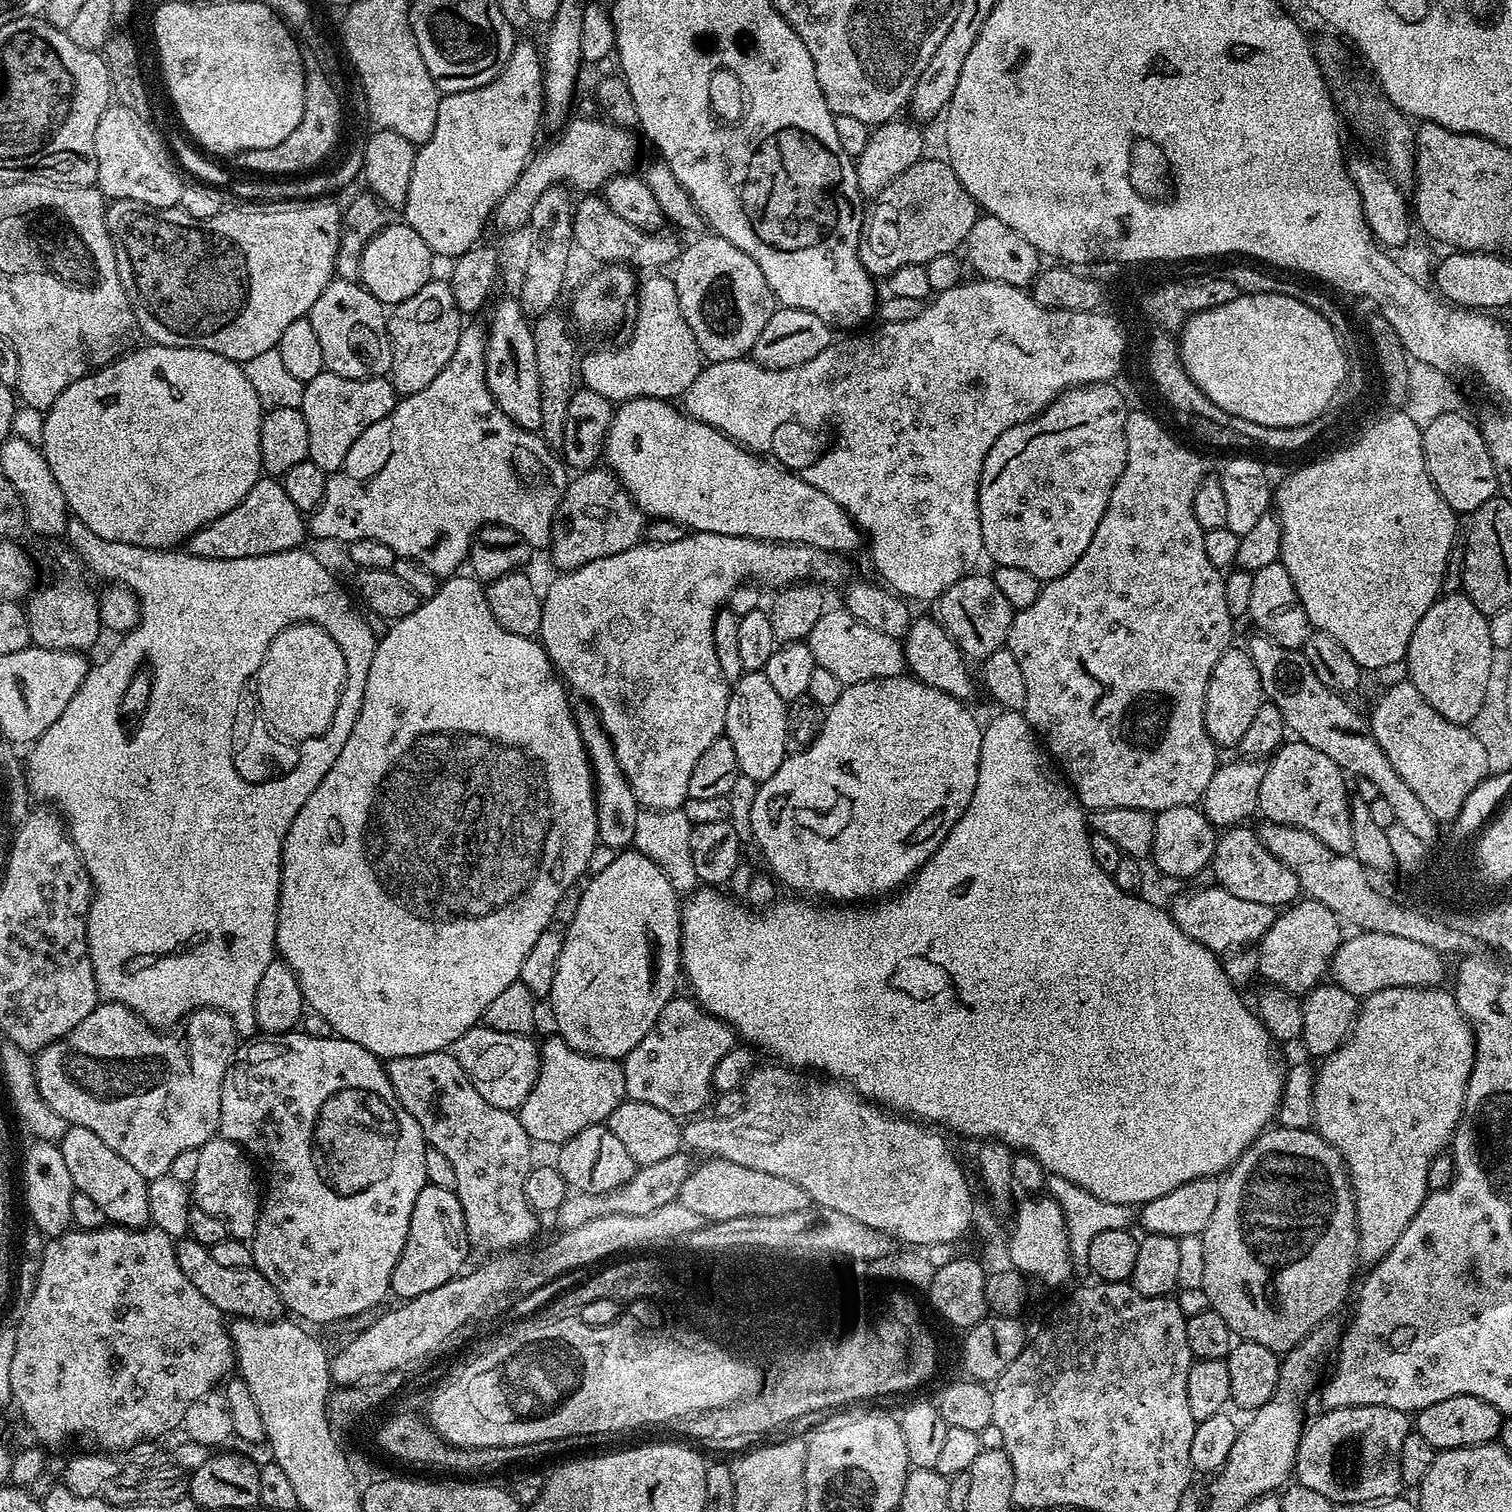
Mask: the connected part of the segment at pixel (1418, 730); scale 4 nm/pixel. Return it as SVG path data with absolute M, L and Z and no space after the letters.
M1410 682L1403 683L1390 685L1377 698L1370 715L1372 736L1433 818L1452 822L1467 795L1489 775L1486 751L1471 727L1444 720Z

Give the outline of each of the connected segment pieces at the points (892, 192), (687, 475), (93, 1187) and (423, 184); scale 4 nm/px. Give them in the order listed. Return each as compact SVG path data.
M921 158L918 162L914 162L914 166L902 170L902 174L898 174L898 178L894 178L894 182L890 182L890 186L883 188L874 197L869 203L872 205L867 205L860 226L858 254L862 266L874 278L887 278L894 270L907 264L925 265L930 262L930 258L938 258L938 254L956 252L959 244L961 247L967 241L970 230L978 219L976 201L964 189L962 182L958 182L952 165L948 163L947 159L928 159Z
M634 398L623 401L613 411L602 460L645 517L678 522L689 533L713 532L781 544L809 544L812 548L837 554L852 552L862 544L862 533L856 521L834 502L834 498L822 494L818 486L810 486L810 482L785 470L779 463L749 452L724 432L695 420L667 400Z
M82 1126L65 1127L64 1137L58 1141L62 1158L70 1169L70 1178L77 1192L86 1194L113 1225L122 1228L147 1228L151 1221L150 1201L147 1198L149 1181L145 1180L126 1158L114 1154L98 1134Z
M517 39L513 43L511 58L486 86L441 95L434 134L430 134L425 144L417 147L414 170L410 174L410 190L402 209L403 223L410 225L414 234L418 234L418 238L422 238L422 242L426 242L428 249L437 257L455 258L481 243L480 235L493 219L498 202L512 189L514 182L518 182L522 170L534 155L536 131L542 125L543 111L542 52L528 40Z

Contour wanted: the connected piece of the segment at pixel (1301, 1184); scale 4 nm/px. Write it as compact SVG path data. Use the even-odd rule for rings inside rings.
M1272 1126L1261 1132L1260 1137L1240 1155L1239 1160L1220 1180L1216 1209L1210 1222L1206 1222L1206 1230L1202 1233L1202 1255L1206 1258L1206 1271L1202 1274L1202 1282L1206 1298L1209 1299L1208 1307L1221 1316L1226 1326L1230 1326L1233 1337L1258 1342L1258 1346L1266 1346L1277 1354L1287 1354L1292 1348L1298 1347L1314 1329L1337 1315L1335 1312L1343 1306L1348 1291L1350 1296L1354 1288L1352 1275L1355 1274L1356 1268L1358 1269L1356 1197L1352 1195L1352 1185L1340 1151L1330 1146L1330 1142L1323 1140L1315 1130L1308 1128Z

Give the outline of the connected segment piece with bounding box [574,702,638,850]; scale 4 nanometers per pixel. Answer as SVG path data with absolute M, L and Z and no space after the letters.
M580 702L575 705L574 715L580 737L584 743L584 750L588 754L588 762L592 765L594 783L596 786L596 817L598 818L598 840L611 850L624 850L635 841L634 826L638 805L626 778L622 774L622 766L618 766L618 758L614 754L612 744L595 712L587 703Z

